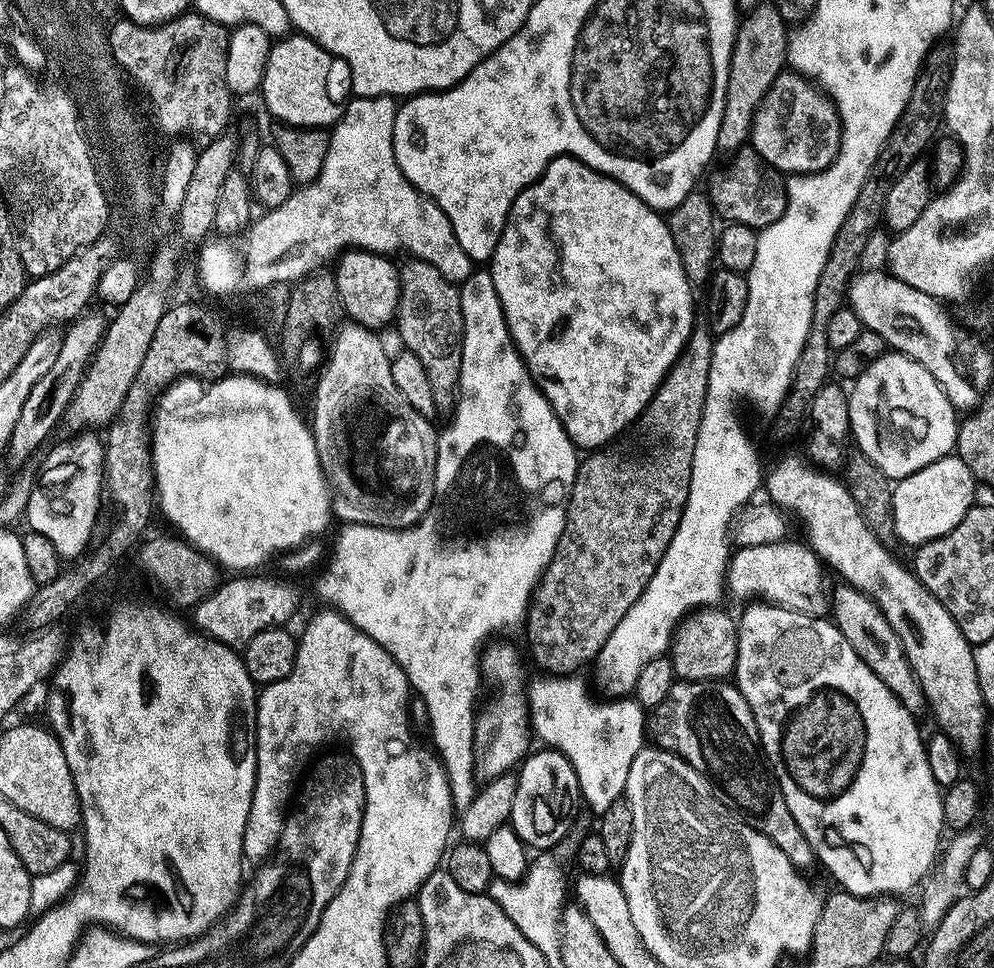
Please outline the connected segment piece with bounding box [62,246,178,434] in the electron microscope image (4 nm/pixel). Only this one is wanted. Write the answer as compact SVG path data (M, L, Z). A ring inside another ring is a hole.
M168 247L160 248L154 253L143 280L132 292L130 300L117 309L116 318L113 321L110 320L105 327L104 337L96 349L82 382L79 383L78 390L75 391L74 398L71 399L70 406L64 412L62 422L70 430L69 433L78 434L85 430L98 430L96 428L100 426L101 428L107 427L119 415L120 408L128 396L129 388L136 380L142 361L146 358L146 353L150 348L150 341L154 338L158 323L162 320L162 314L165 313L170 302L168 294L176 278L178 260L175 250Z

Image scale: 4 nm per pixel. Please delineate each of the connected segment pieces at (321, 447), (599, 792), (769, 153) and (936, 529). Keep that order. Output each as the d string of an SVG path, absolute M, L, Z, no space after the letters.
M348 322L331 337L326 359L315 377L315 380L317 379L316 397L312 400L310 427L318 450L318 462L324 471L328 491L332 493L332 510L335 519L337 521L340 519L340 522L344 524L365 524L366 526L378 526L379 528L408 528L411 524L417 524L427 514L428 507L432 505L438 428L437 425L432 425L433 421L429 417L418 414L418 410L414 410L414 406L410 406L410 402L406 402L406 398L402 398L398 386L394 386L394 374L390 374L390 366L392 365L390 352L384 349L383 342L376 336L379 335L373 329L363 328L361 324Z
M537 675L537 680L527 685L526 699L530 717L530 732L541 745L560 752L576 771L583 803L589 804L596 814L609 809L614 801L624 796L626 778L630 774L630 762L646 744L646 712L635 698L603 698L595 700L584 685L583 675Z
M785 70L774 78L774 86L762 98L758 110L754 114L750 146L757 156L781 174L803 174L806 172L821 172L834 162L840 149L840 115L834 102L827 96L823 88L817 86L799 72Z
M949 454L895 483L892 492L893 535L912 548L949 533L975 505L978 482L960 456Z

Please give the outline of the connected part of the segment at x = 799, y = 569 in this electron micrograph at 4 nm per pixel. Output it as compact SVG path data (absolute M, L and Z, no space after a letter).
M785 538L779 544L737 547L727 563L727 595L736 600L752 600L761 596L760 600L769 605L789 608L807 616L827 617L830 592L828 588L824 589L822 561L807 543L791 544L790 541Z

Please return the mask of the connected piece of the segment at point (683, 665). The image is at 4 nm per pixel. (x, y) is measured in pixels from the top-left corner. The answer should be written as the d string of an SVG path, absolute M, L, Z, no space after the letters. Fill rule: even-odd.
M704 606L680 621L670 645L670 659L680 680L727 681L736 671L738 624L716 606Z

